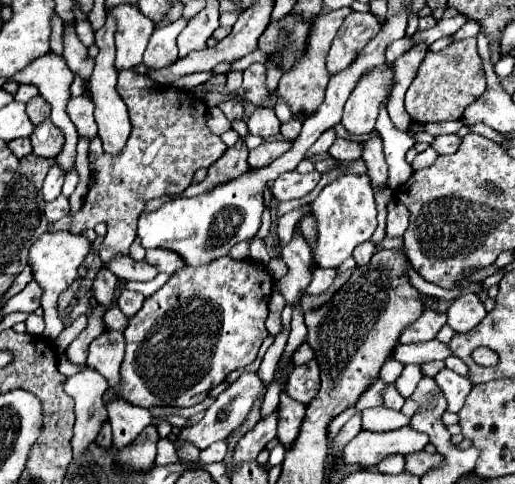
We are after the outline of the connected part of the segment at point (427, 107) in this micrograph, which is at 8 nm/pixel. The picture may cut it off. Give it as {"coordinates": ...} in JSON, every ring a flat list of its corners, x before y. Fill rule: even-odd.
{"coordinates":[[464,39,448,45,446,49,432,53,428,51,422,61,418,75,406,91,406,111,414,123,440,123,440,121,456,121,462,117,464,109,474,103,486,87,486,77,482,71,482,59,478,57,476,39]]}

